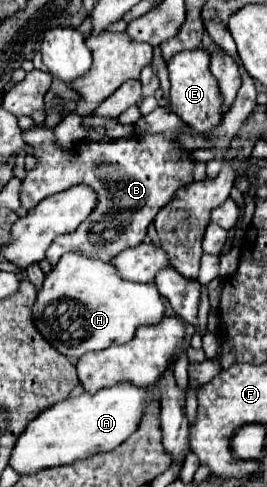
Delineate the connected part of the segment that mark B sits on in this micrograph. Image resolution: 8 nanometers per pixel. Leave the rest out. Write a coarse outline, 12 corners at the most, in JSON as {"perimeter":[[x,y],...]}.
{"perimeter":[[33,128],[27,210],[87,184],[97,210],[47,250],[111,262],[193,178],[179,132],[81,142]]}

